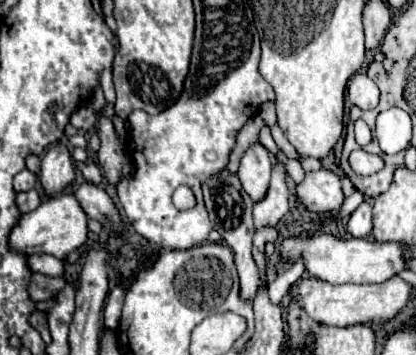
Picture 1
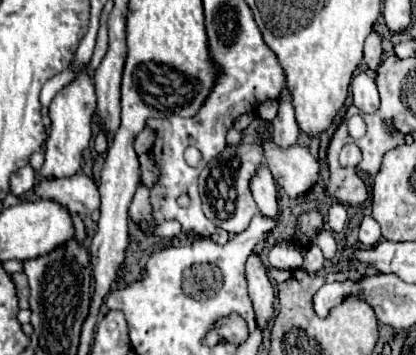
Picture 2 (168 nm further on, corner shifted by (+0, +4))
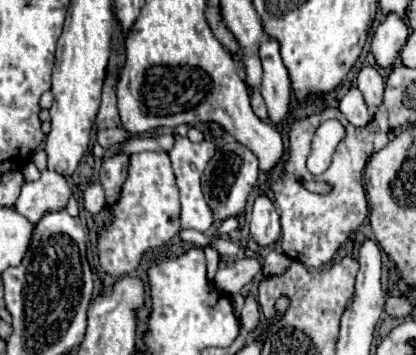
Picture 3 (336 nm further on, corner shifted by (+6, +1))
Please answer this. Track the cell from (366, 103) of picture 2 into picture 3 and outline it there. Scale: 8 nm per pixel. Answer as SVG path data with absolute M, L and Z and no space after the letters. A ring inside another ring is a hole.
M350 88L346 92L346 96L340 100L338 108L348 118L348 122L354 124L354 126L364 126L372 118L372 114L368 110L368 104L364 102L364 96L360 94L358 88Z

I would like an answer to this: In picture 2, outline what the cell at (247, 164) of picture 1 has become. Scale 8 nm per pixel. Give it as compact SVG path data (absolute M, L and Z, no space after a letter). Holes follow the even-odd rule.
M262 165L258 169L258 175L254 175L254 179L250 183L250 189L252 189L254 201L260 209L260 213L274 219L278 215L278 199L276 199L278 195L276 195L274 177L270 175L270 169L266 165Z

